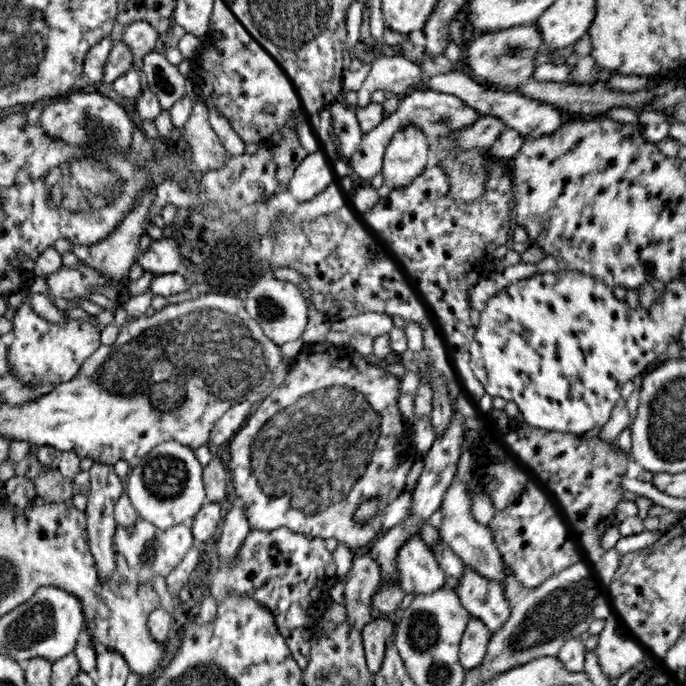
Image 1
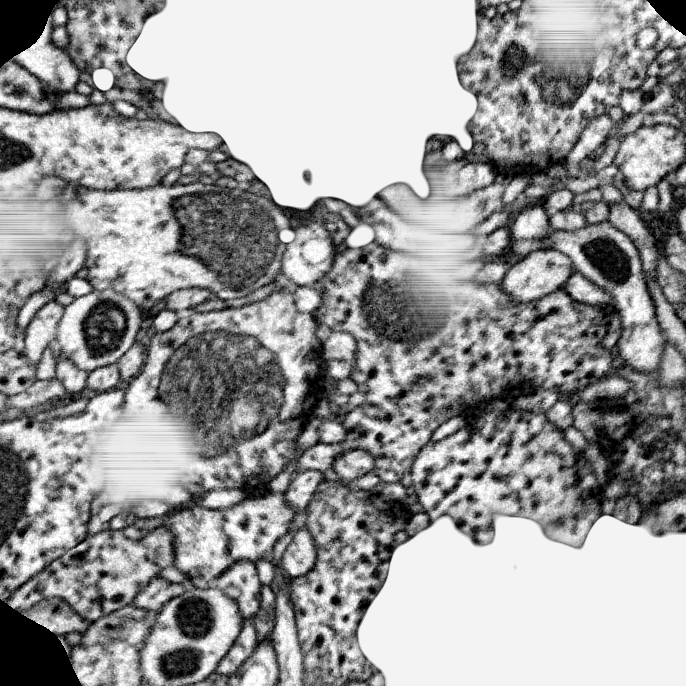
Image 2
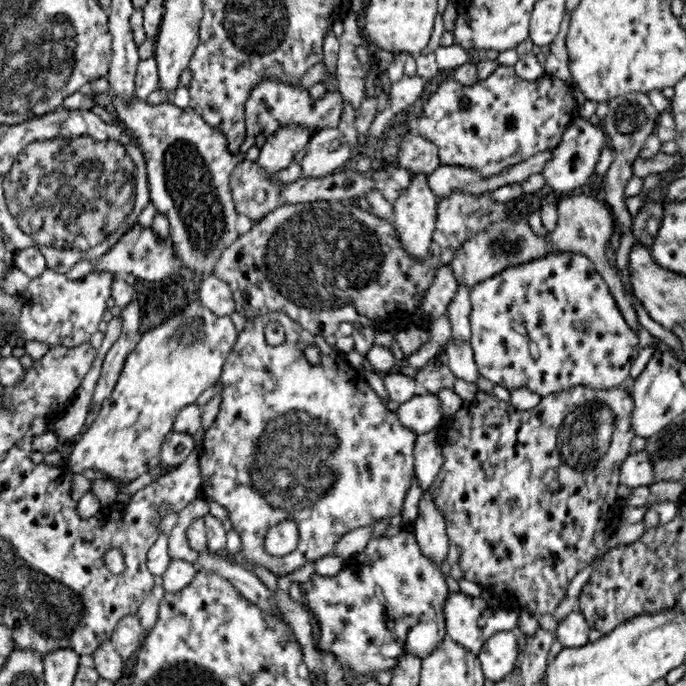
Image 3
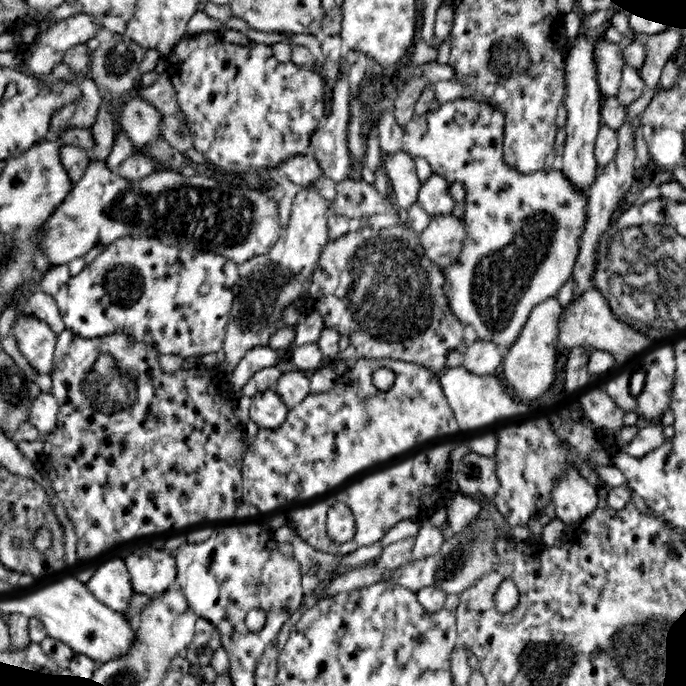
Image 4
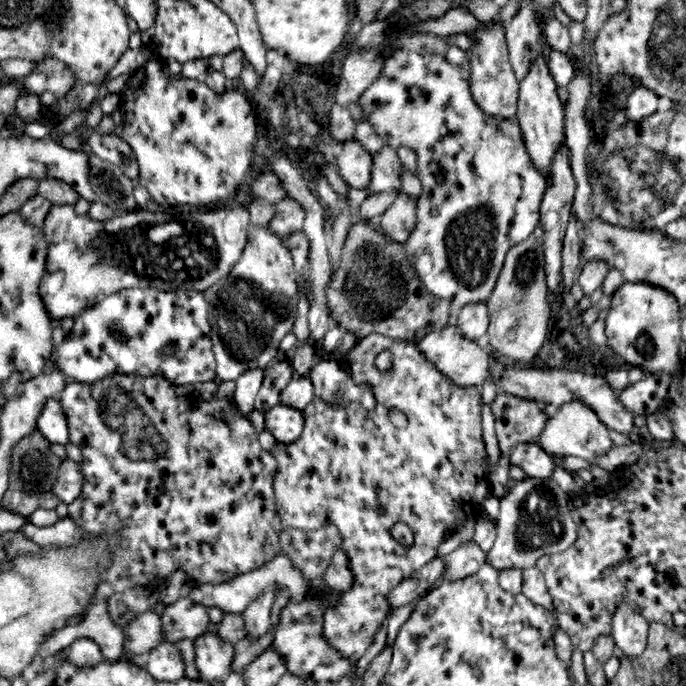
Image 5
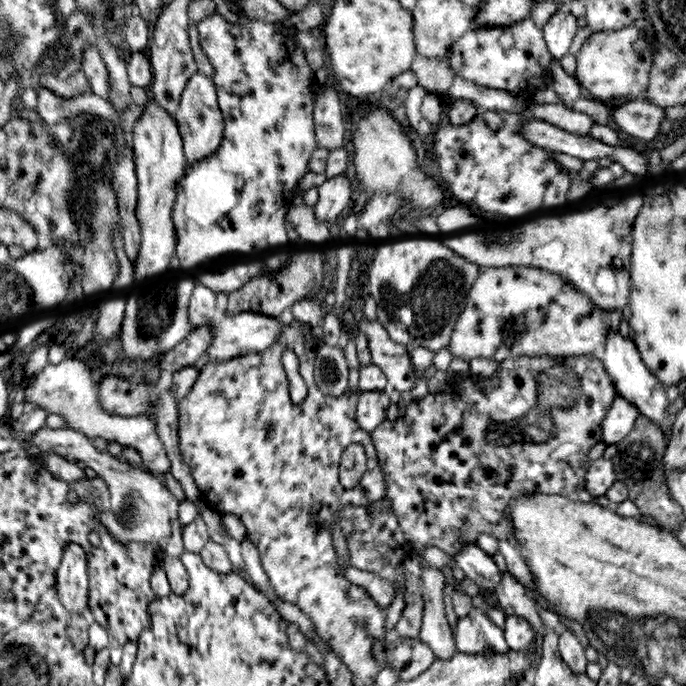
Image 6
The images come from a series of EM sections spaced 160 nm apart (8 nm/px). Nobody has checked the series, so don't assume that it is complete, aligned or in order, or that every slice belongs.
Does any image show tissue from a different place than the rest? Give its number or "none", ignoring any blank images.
none

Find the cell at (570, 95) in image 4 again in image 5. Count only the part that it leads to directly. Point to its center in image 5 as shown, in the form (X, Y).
(540, 114)

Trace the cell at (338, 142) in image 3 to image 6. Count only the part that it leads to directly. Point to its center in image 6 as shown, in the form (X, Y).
(335, 195)

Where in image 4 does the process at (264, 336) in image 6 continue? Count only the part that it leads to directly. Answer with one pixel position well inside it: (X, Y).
(529, 458)

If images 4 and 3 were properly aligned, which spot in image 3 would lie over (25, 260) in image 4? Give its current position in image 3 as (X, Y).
(680, 323)

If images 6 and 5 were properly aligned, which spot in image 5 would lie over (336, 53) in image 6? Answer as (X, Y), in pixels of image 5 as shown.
(350, 20)

